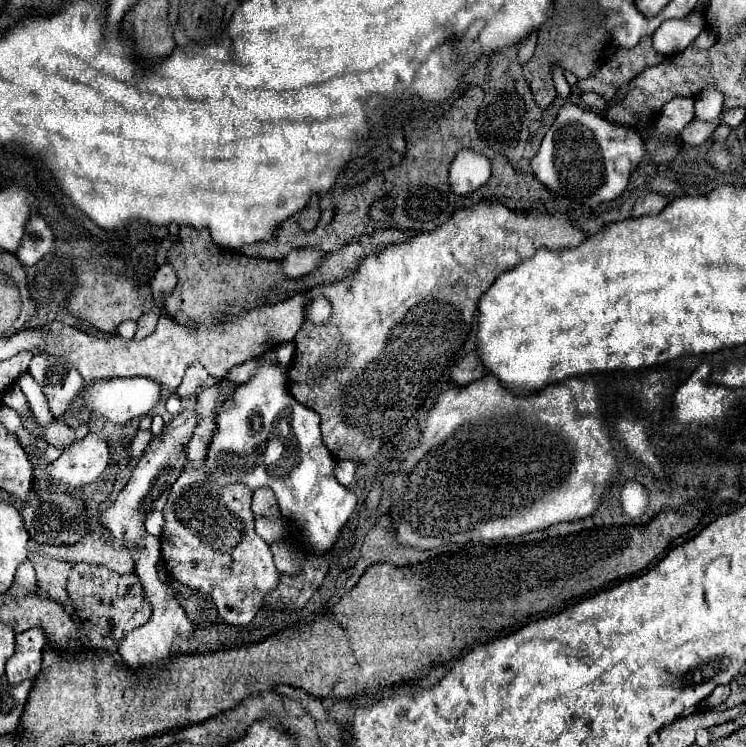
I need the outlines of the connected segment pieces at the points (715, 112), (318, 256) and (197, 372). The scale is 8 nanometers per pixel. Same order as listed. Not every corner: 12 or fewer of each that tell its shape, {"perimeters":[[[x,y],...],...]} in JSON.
{"perimeters":[[[706,87],[695,102],[695,117],[719,123],[723,96]],[[295,249],[283,259],[287,277],[311,273],[325,257],[321,249]],[[187,369],[177,395],[191,397],[205,385],[205,369]]]}

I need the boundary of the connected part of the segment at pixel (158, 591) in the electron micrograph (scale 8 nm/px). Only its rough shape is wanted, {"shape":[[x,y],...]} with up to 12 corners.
{"shape":[[145,535],[135,573],[151,619],[119,645],[129,669],[165,665],[193,625],[159,581],[159,539]]}

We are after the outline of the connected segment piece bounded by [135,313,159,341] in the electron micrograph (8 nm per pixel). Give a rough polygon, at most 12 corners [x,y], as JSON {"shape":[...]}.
{"shape":[[145,313],[141,317],[135,341],[145,339],[155,329],[159,315]]}

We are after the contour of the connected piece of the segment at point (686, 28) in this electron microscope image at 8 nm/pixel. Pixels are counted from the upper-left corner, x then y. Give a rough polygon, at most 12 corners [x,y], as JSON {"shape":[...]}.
{"shape":[[697,11],[653,33],[661,55],[683,51],[705,27]]}

